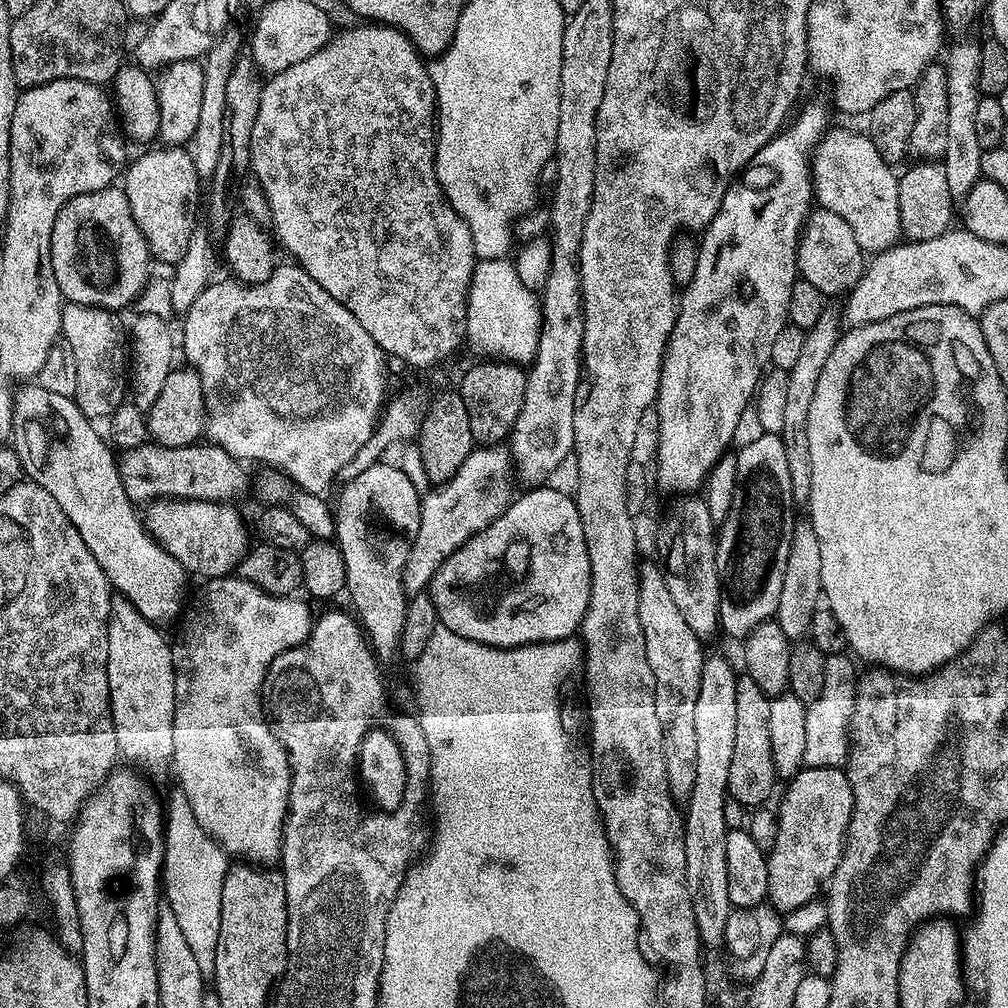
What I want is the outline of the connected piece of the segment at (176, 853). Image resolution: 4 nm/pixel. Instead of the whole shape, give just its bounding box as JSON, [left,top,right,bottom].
[166,814,230,940]

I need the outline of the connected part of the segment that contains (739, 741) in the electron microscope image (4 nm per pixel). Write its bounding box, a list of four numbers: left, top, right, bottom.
[727,674,778,806]

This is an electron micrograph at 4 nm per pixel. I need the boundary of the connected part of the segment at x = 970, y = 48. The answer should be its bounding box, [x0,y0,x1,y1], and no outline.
[942,40,982,198]

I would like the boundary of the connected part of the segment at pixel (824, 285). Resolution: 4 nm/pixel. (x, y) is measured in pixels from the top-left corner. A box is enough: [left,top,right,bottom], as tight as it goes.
[796,207,866,298]

